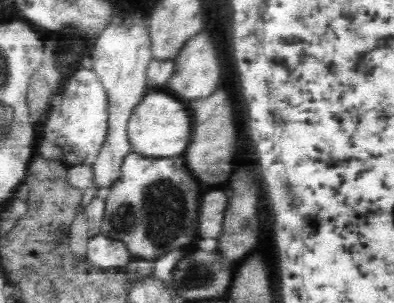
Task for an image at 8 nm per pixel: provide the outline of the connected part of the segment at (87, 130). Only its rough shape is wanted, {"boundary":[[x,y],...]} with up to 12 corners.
{"boundary":[[93,69],[67,80],[42,137],[67,166],[93,166],[108,132],[108,97]]}

